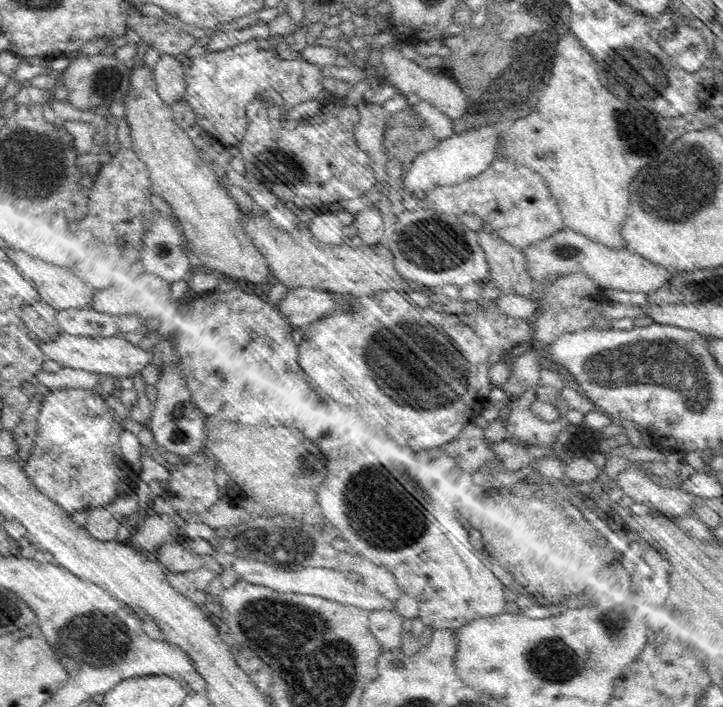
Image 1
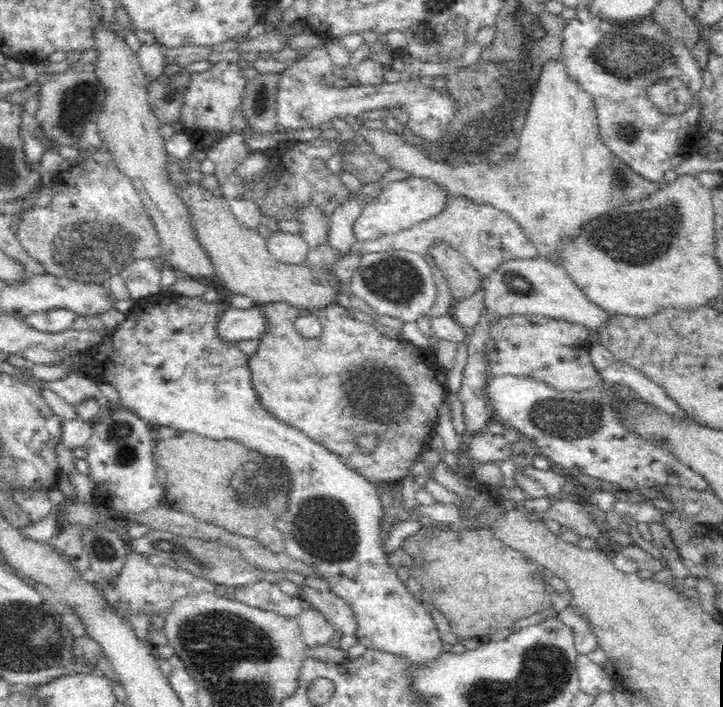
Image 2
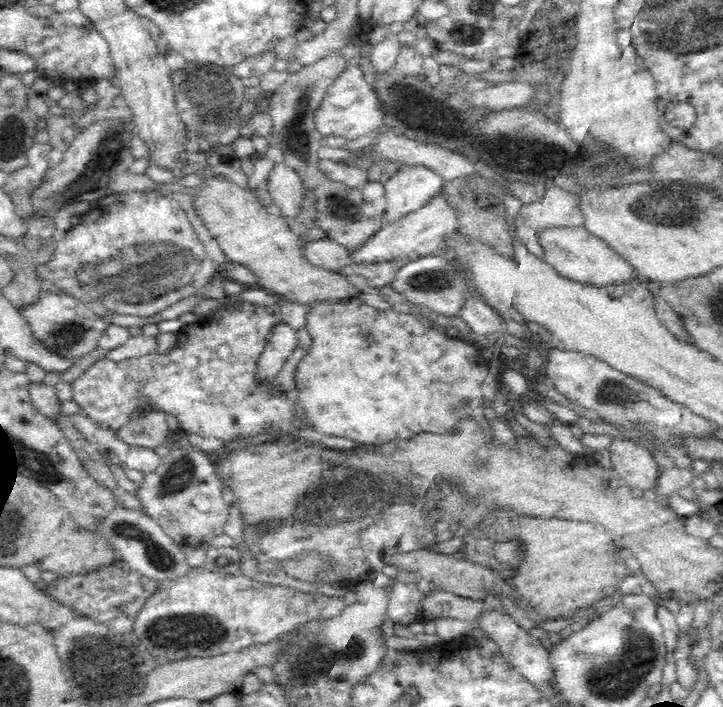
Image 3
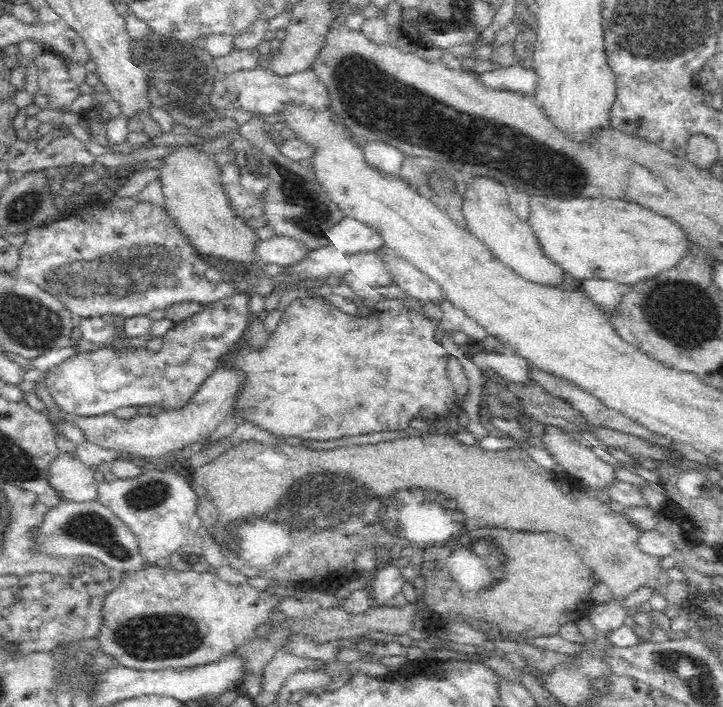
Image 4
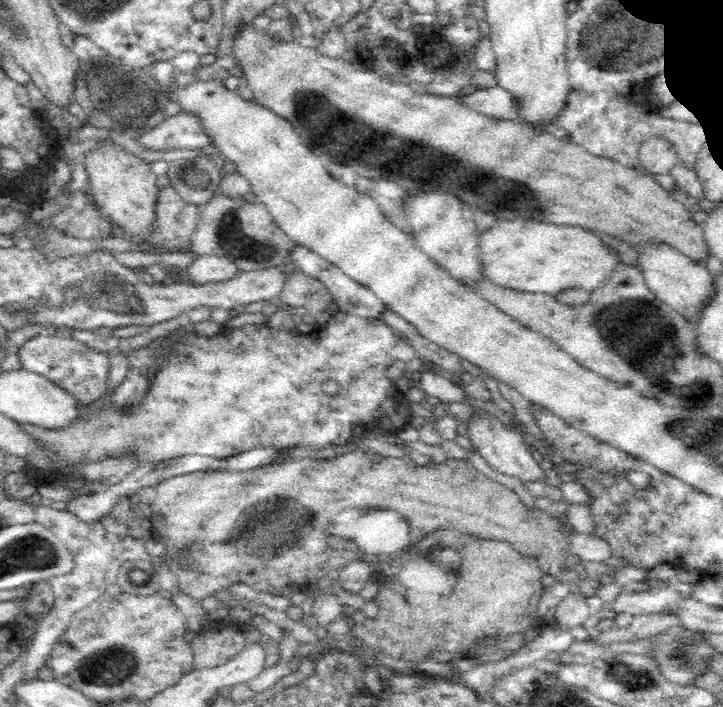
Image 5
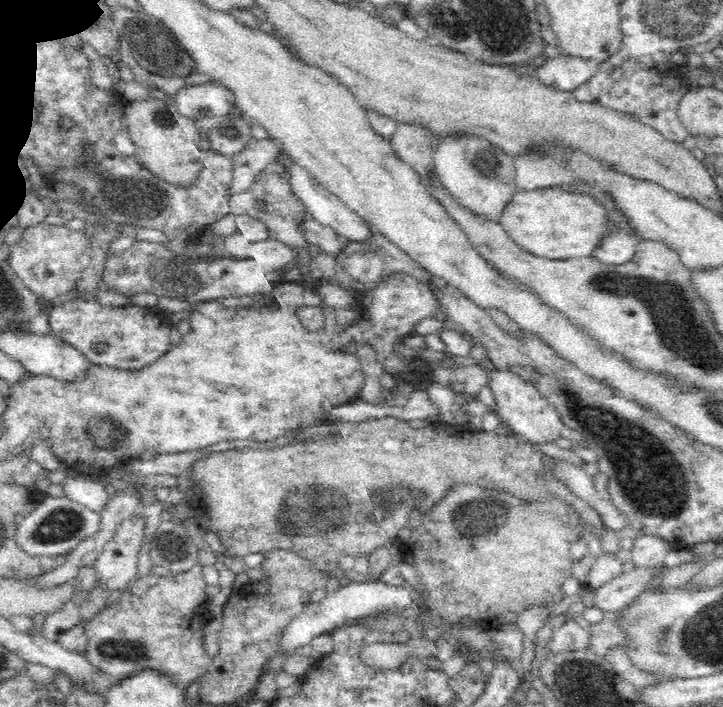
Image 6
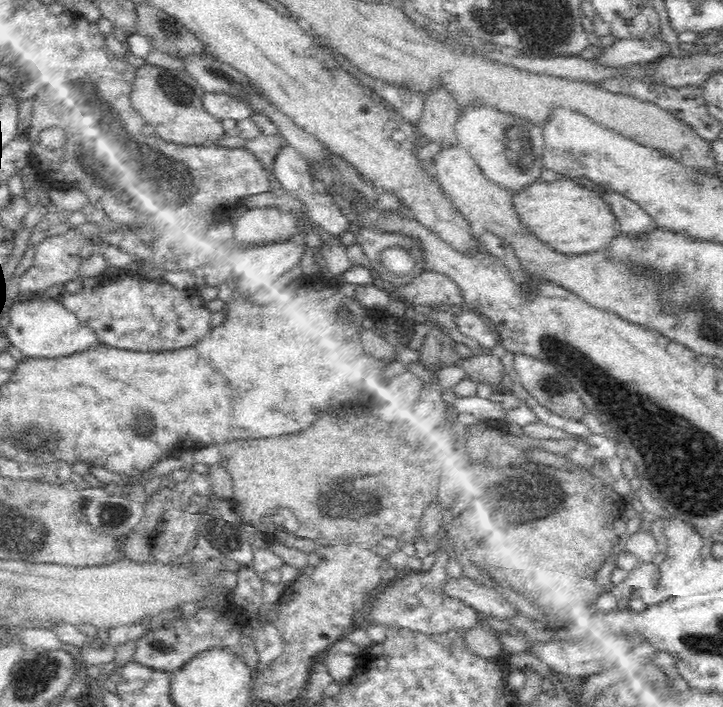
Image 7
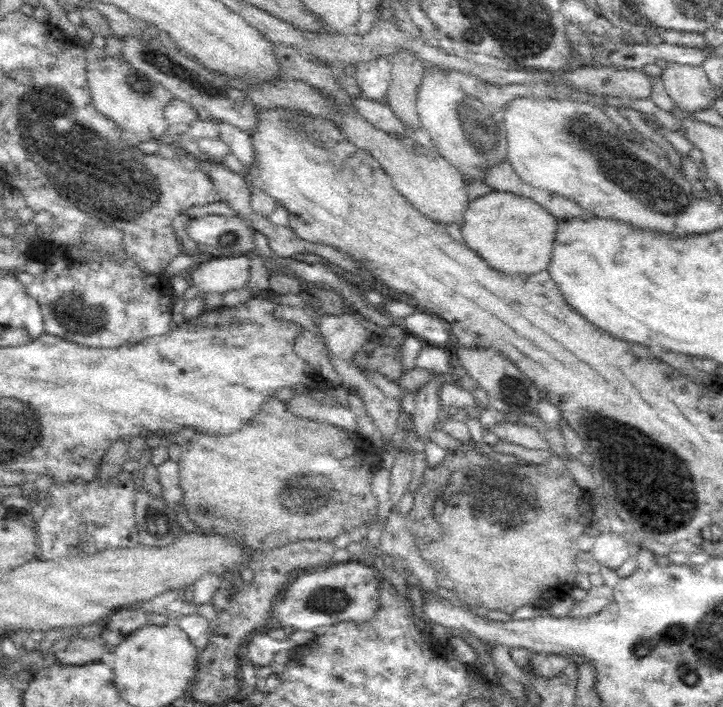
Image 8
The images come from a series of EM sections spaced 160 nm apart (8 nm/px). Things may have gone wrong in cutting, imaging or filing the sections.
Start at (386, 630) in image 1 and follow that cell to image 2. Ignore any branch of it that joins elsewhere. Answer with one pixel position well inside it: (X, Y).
(316, 632)

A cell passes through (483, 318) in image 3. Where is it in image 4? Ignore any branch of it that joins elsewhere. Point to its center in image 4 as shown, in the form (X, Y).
(414, 283)

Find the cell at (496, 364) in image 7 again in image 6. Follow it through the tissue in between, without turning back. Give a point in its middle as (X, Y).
(464, 381)

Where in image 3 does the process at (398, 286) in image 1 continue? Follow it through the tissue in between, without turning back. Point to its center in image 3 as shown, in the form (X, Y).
(248, 234)

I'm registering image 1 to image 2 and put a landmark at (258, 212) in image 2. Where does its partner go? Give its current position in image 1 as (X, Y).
(284, 190)

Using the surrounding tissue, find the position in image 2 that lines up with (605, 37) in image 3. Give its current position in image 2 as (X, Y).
(571, 46)

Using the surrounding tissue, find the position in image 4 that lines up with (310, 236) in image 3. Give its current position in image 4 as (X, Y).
(291, 239)

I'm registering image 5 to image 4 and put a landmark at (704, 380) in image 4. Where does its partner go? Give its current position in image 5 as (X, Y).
(670, 401)

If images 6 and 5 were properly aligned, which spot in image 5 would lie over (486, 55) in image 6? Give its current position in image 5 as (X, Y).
(440, 84)

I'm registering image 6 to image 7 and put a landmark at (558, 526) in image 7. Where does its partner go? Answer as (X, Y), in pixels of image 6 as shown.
(519, 532)

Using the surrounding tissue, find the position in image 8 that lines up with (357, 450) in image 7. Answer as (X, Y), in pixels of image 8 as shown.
(316, 452)

